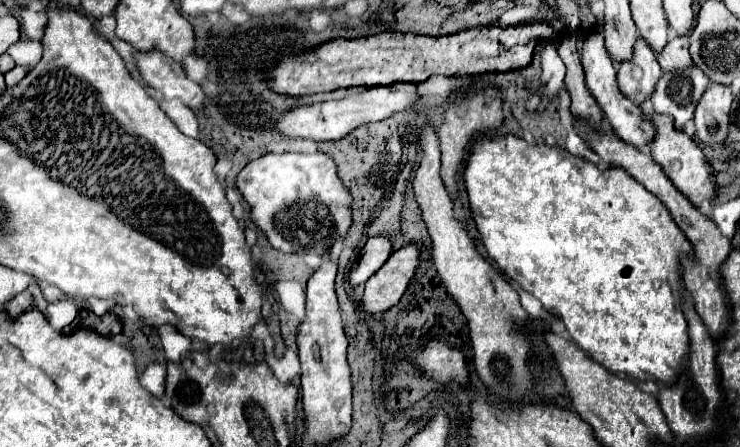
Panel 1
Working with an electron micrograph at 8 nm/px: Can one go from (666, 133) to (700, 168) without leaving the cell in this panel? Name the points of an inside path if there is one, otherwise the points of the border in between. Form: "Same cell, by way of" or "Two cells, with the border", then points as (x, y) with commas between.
Same cell, by way of (687, 150)

